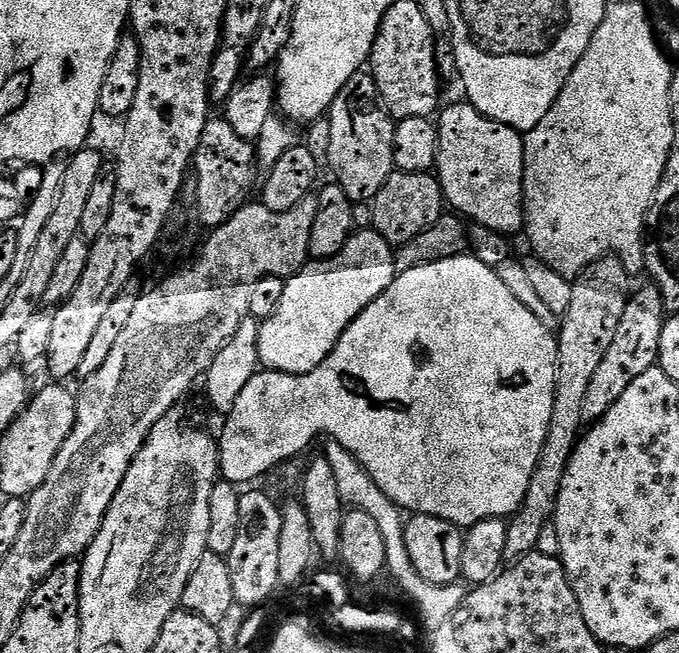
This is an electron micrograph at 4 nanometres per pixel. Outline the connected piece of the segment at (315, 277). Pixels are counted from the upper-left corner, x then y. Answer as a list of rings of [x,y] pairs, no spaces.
[[[353,231],[352,237],[337,256],[331,256],[329,260],[312,260],[300,271],[287,277],[278,310],[274,310],[274,314],[260,326],[258,352],[260,363],[265,369],[298,377],[310,374],[315,368],[322,366],[334,346],[338,346],[344,331],[356,321],[358,314],[362,314],[366,306],[373,304],[396,279],[398,256],[393,245],[379,231],[371,231]]]

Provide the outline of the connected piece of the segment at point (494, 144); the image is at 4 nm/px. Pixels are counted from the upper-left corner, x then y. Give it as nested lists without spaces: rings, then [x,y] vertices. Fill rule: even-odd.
[[[470,102],[452,104],[445,107],[438,116],[440,133],[440,158],[438,161],[438,179],[444,190],[444,199],[452,204],[459,215],[469,221],[513,234],[526,224],[526,140],[516,129],[499,124],[488,116],[483,116]]]

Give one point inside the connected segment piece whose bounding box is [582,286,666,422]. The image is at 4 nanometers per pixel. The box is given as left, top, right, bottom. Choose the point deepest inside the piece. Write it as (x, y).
(636, 348)

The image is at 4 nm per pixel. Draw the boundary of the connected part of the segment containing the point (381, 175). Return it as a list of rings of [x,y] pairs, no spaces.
[[[358,74],[342,86],[328,120],[328,164],[335,183],[353,202],[375,201],[396,168],[396,126],[391,111],[377,97],[380,91],[371,74]]]

